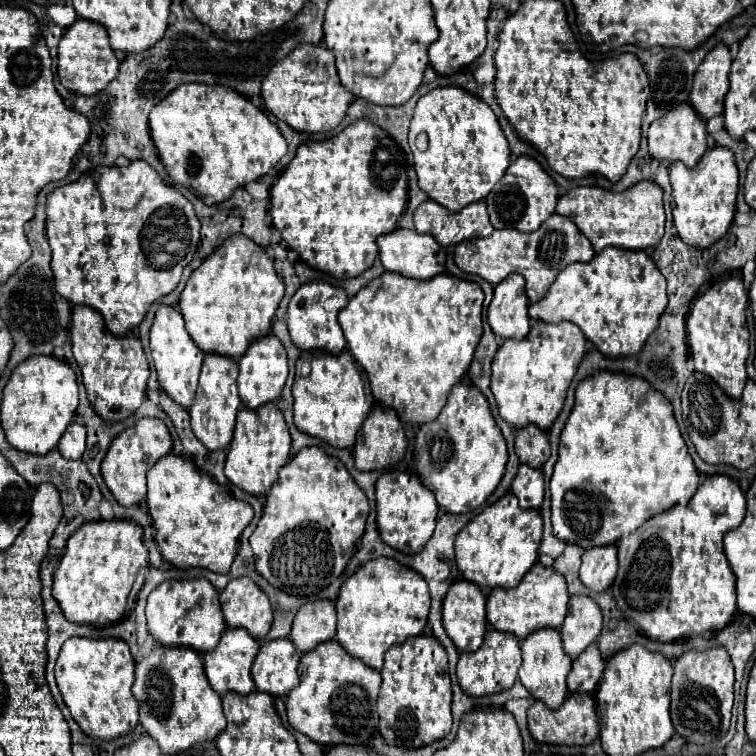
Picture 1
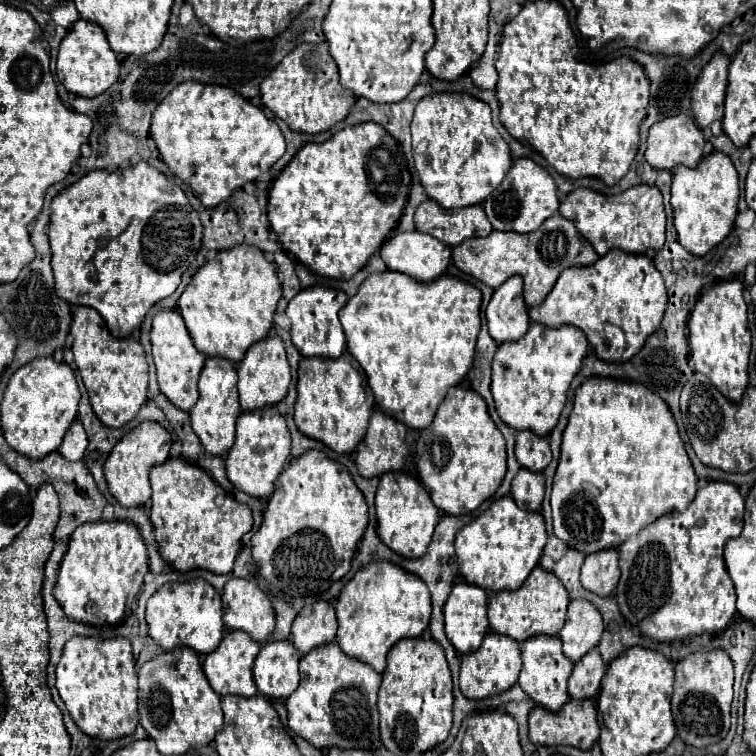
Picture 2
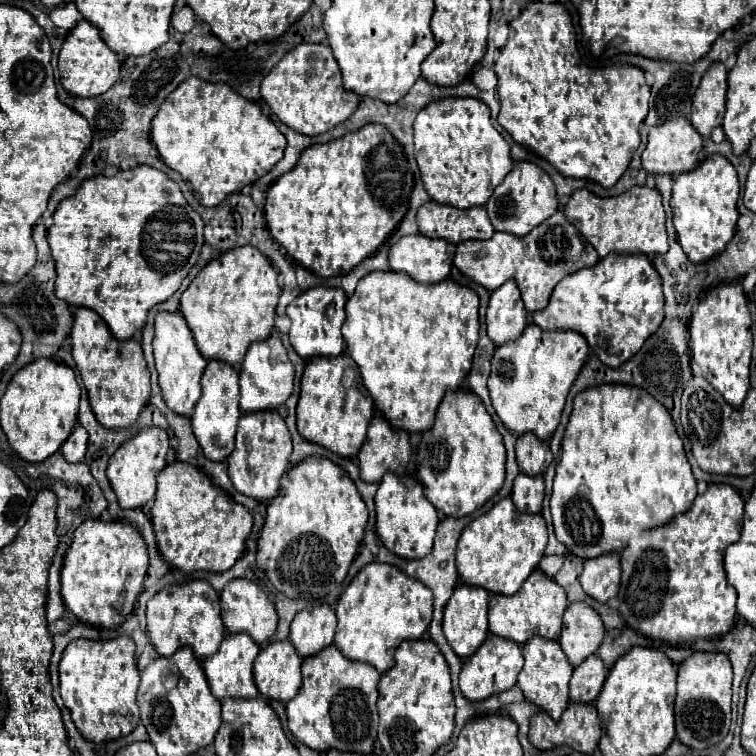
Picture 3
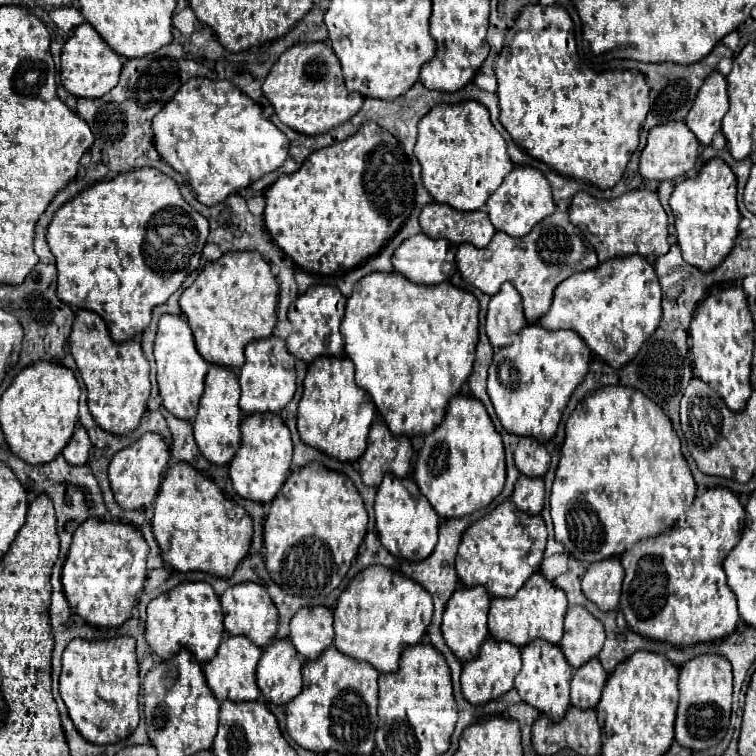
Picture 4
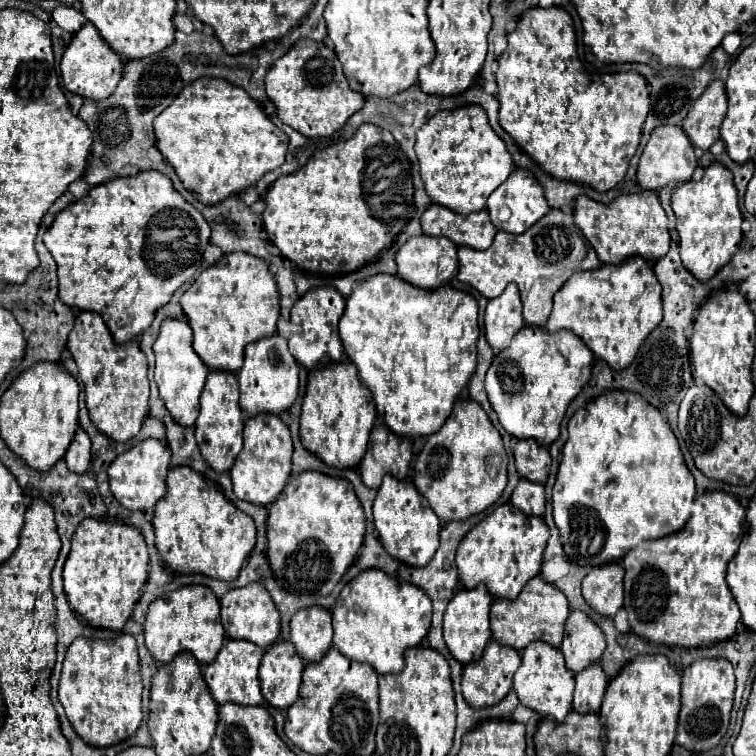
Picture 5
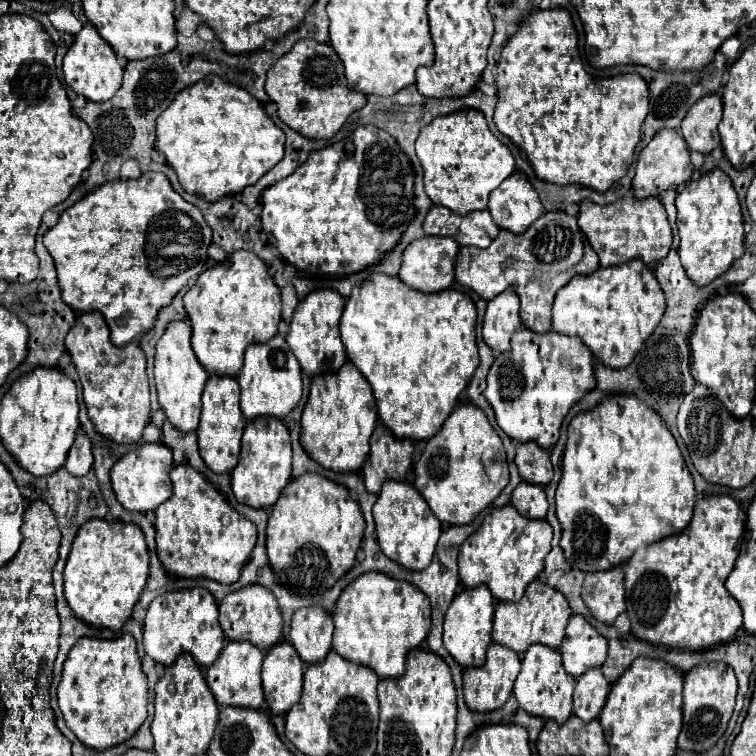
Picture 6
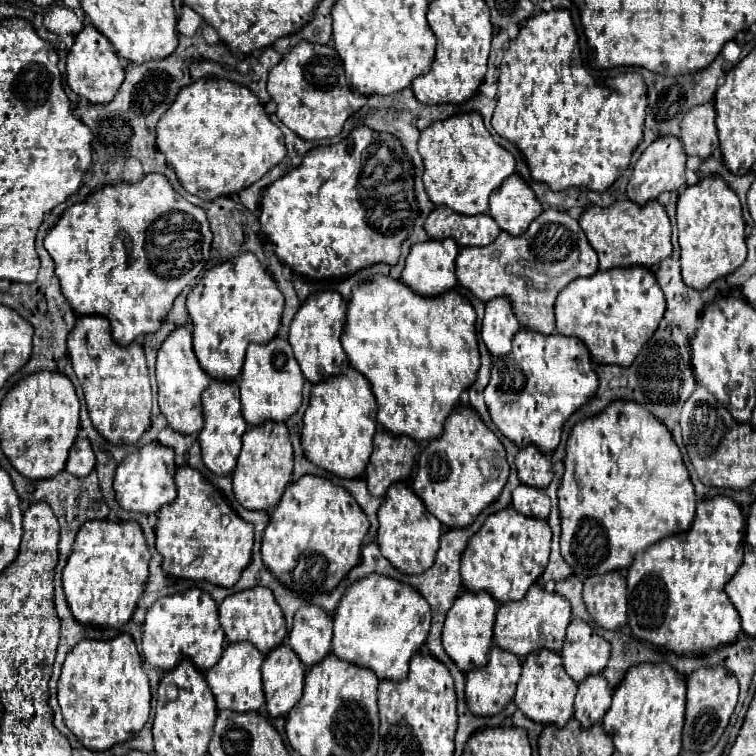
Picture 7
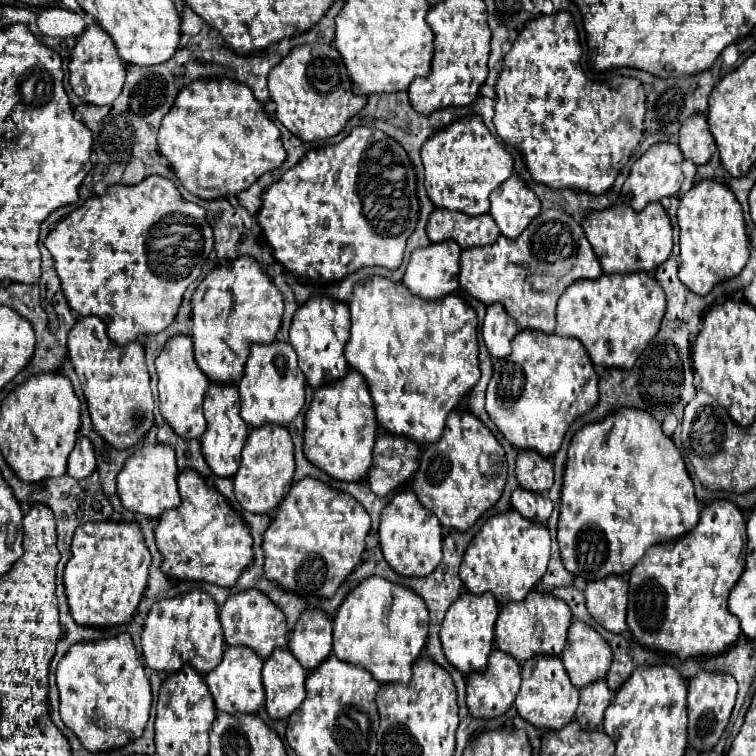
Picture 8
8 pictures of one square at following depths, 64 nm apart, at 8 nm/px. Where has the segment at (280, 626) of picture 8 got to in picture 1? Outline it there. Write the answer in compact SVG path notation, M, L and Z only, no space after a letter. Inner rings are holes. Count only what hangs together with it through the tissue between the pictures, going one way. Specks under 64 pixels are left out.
M248 576L228 582L220 592L222 614L228 626L242 626L254 638L264 638L272 624L272 606L262 588Z

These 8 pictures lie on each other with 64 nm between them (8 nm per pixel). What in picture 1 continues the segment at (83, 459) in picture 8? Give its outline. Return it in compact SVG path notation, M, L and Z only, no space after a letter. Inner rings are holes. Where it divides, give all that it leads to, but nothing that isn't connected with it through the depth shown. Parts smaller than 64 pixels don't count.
M74 420L66 428L66 432L62 434L60 444L58 444L58 450L62 452L62 456L74 460L74 458L80 458L82 456L84 446L86 446L86 430L84 430L84 424L80 420Z

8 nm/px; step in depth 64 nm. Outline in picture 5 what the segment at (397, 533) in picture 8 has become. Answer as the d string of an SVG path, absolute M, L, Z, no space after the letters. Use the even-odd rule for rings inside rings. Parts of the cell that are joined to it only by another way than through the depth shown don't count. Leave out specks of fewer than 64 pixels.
M384 476L374 500L374 526L386 552L396 560L402 560L404 564L424 566L430 562L438 548L440 520L438 516L434 516L434 510L430 508L430 504L426 504L426 498L414 488L410 480Z

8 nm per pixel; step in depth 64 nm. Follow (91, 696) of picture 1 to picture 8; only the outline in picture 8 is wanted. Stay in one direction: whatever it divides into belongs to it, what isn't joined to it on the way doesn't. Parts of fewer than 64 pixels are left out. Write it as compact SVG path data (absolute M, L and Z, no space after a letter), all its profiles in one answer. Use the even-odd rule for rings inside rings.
M130 634L74 644L58 664L56 682L60 690L60 716L90 752L120 748L142 736L152 706L152 694L144 662Z

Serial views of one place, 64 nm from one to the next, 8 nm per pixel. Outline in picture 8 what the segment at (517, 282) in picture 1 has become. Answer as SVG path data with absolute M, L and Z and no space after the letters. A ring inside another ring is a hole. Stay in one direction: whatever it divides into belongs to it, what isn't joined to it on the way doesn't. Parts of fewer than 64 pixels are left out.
M490 304L482 326L482 338L488 352L494 358L506 358L510 354L510 342L518 334L516 320L506 312L502 304Z

